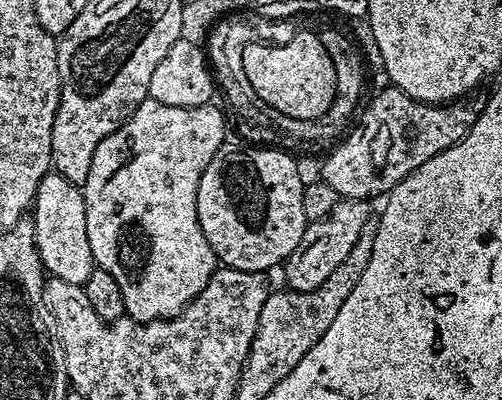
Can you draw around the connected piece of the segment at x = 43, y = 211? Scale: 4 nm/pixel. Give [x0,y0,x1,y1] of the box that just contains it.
[33,173,95,284]

